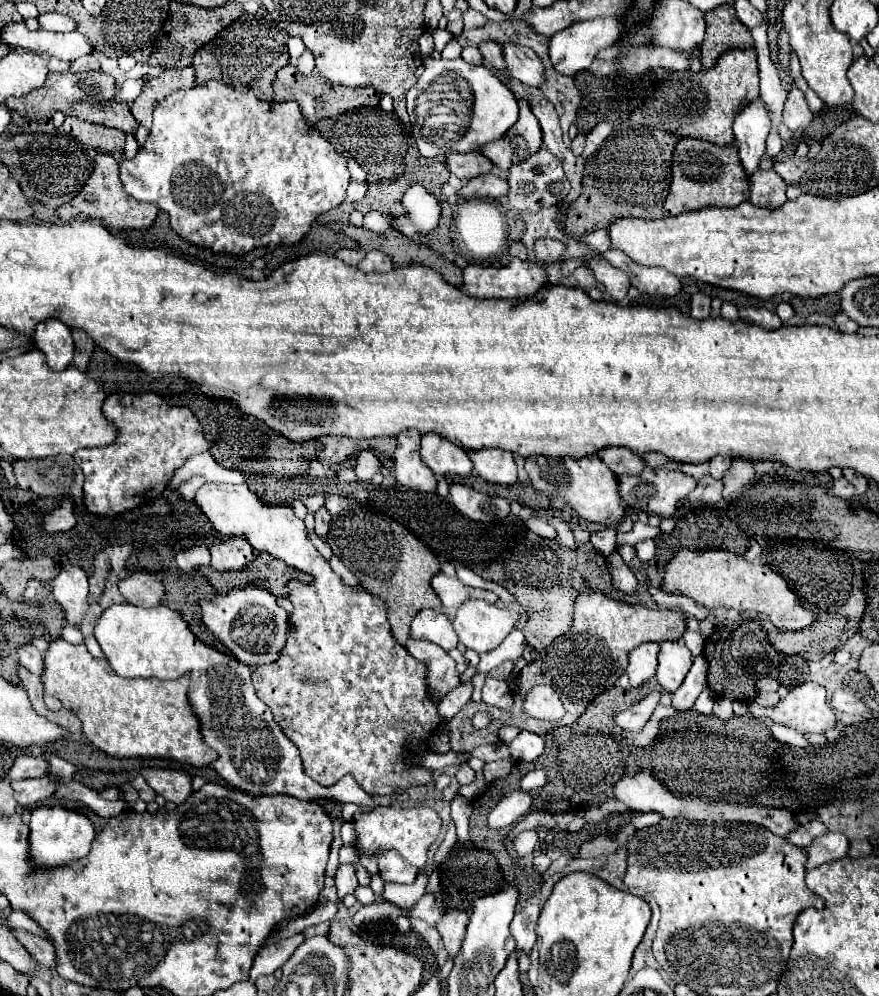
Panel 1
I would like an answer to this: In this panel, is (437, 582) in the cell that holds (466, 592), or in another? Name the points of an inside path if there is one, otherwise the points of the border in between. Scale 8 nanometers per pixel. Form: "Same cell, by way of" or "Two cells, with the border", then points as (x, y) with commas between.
Same cell, by way of (451, 588)

